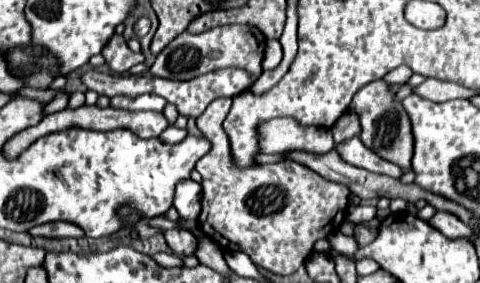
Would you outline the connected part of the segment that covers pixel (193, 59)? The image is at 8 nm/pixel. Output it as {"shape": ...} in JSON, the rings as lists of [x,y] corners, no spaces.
{"shape":[[[220,25],[198,35],[190,35],[184,31],[178,37],[174,37],[174,41],[170,41],[160,55],[156,55],[150,73],[164,79],[194,79],[216,69],[236,67],[258,79],[262,73],[264,45],[266,37],[250,25]]]}

